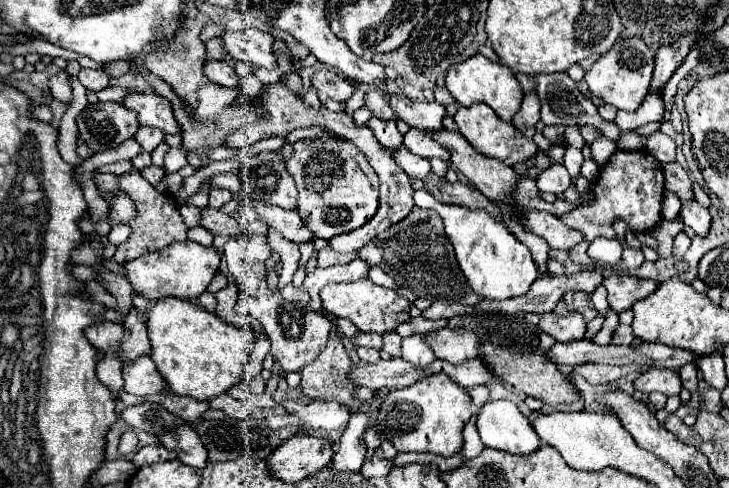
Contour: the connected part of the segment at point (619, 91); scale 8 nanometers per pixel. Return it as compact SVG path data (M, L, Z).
M618 39L614 47L602 55L590 71L586 71L586 83L590 91L600 97L604 103L614 105L616 109L636 111L644 97L648 95L648 85L654 69L654 53L644 45L644 41L634 39Z

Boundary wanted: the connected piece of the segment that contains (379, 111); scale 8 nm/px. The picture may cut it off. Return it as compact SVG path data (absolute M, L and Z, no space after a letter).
M378 91L366 93L364 107L366 107L368 111L372 111L374 117L378 117L378 119L394 119L392 109L388 109L388 103L384 101L384 97L382 97Z

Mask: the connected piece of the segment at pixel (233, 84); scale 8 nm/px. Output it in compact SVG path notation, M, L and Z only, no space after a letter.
M208 61L204 65L204 75L216 83L216 85L222 85L222 87L230 87L230 89L236 89L238 83L240 83L240 77L238 73L234 71L232 65L228 65L226 61Z

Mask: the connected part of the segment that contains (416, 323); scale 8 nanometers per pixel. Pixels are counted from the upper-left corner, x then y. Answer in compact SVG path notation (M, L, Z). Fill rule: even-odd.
M416 317L416 319L410 319L406 321L404 325L398 325L396 333L400 337L410 337L410 335L418 335L418 333L432 333L432 331L438 331L442 327L446 327L448 321L440 319L440 321L430 321L430 319L424 319L424 317Z

